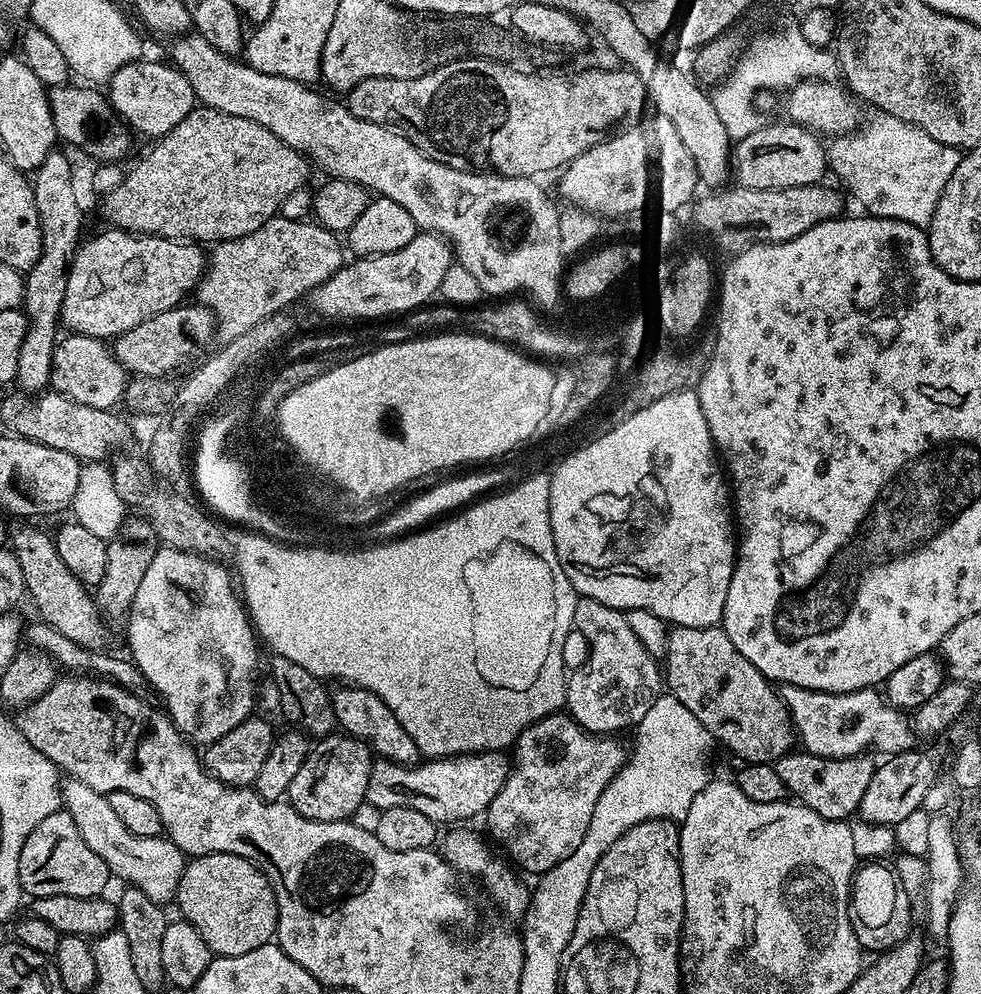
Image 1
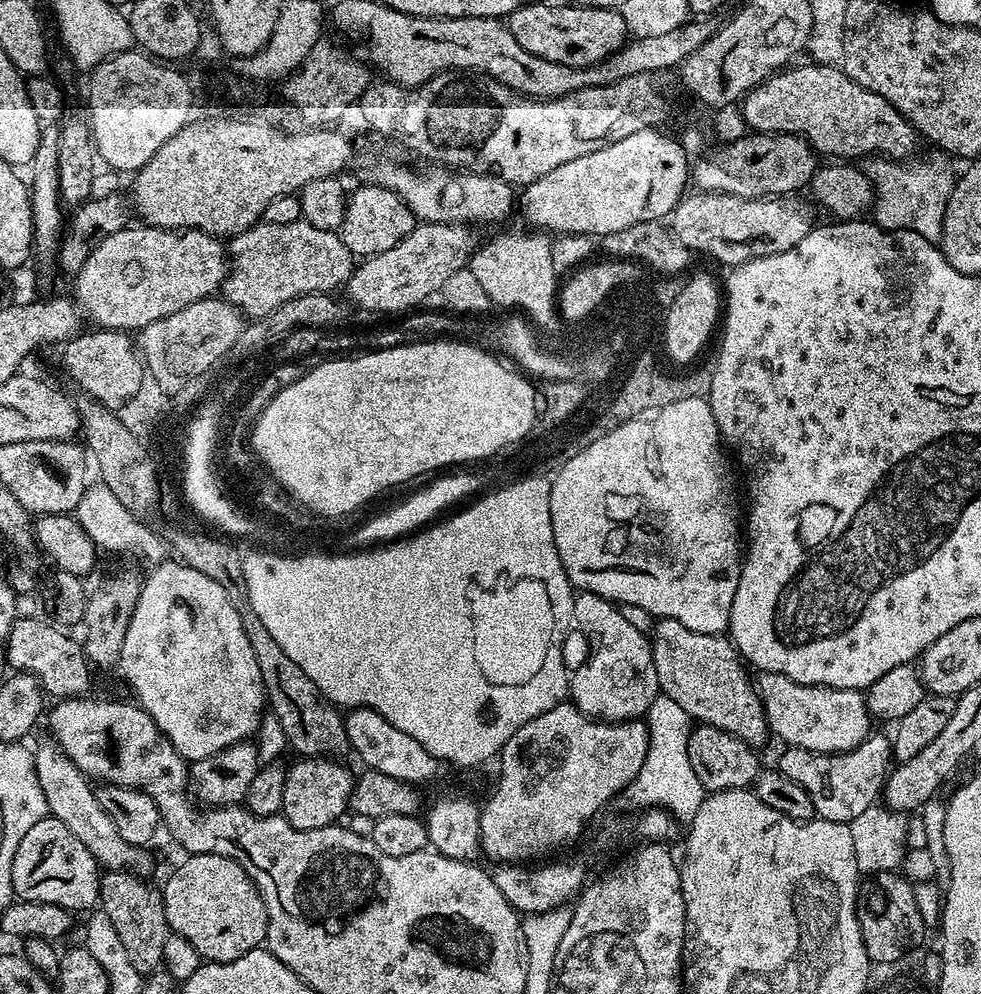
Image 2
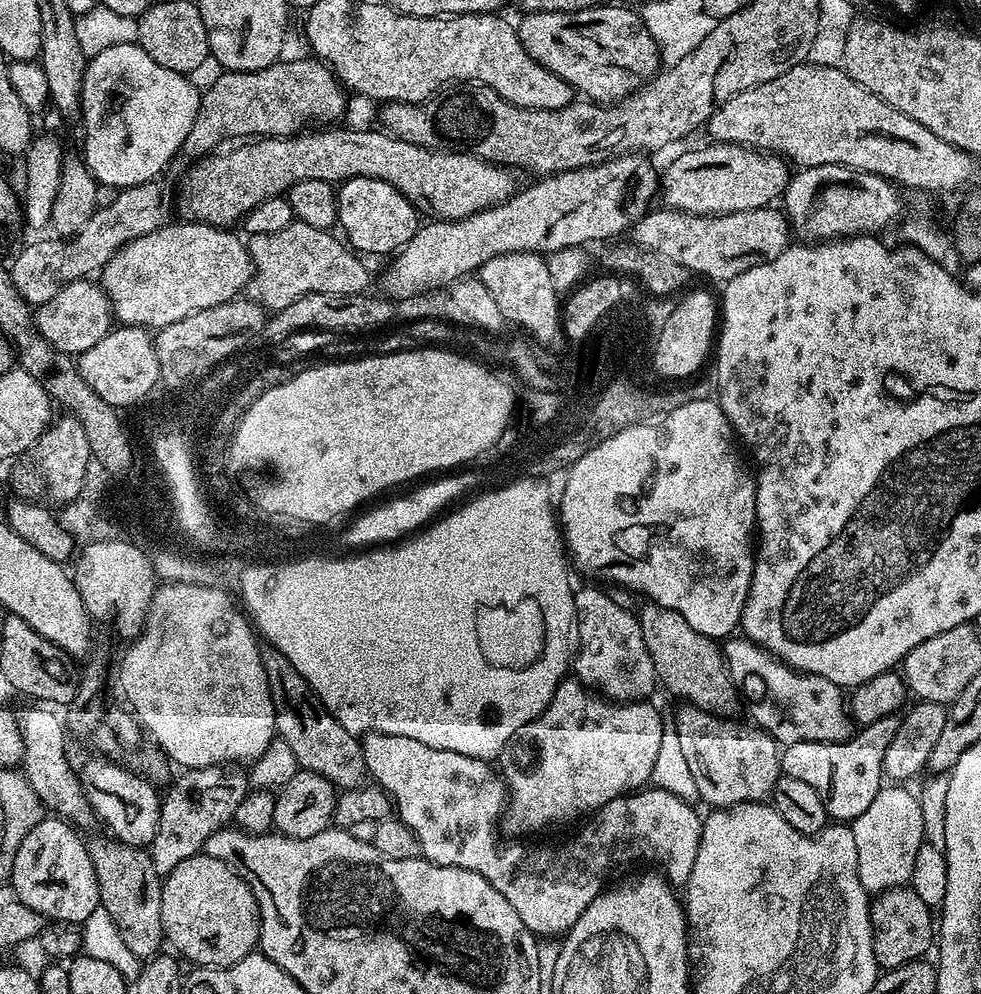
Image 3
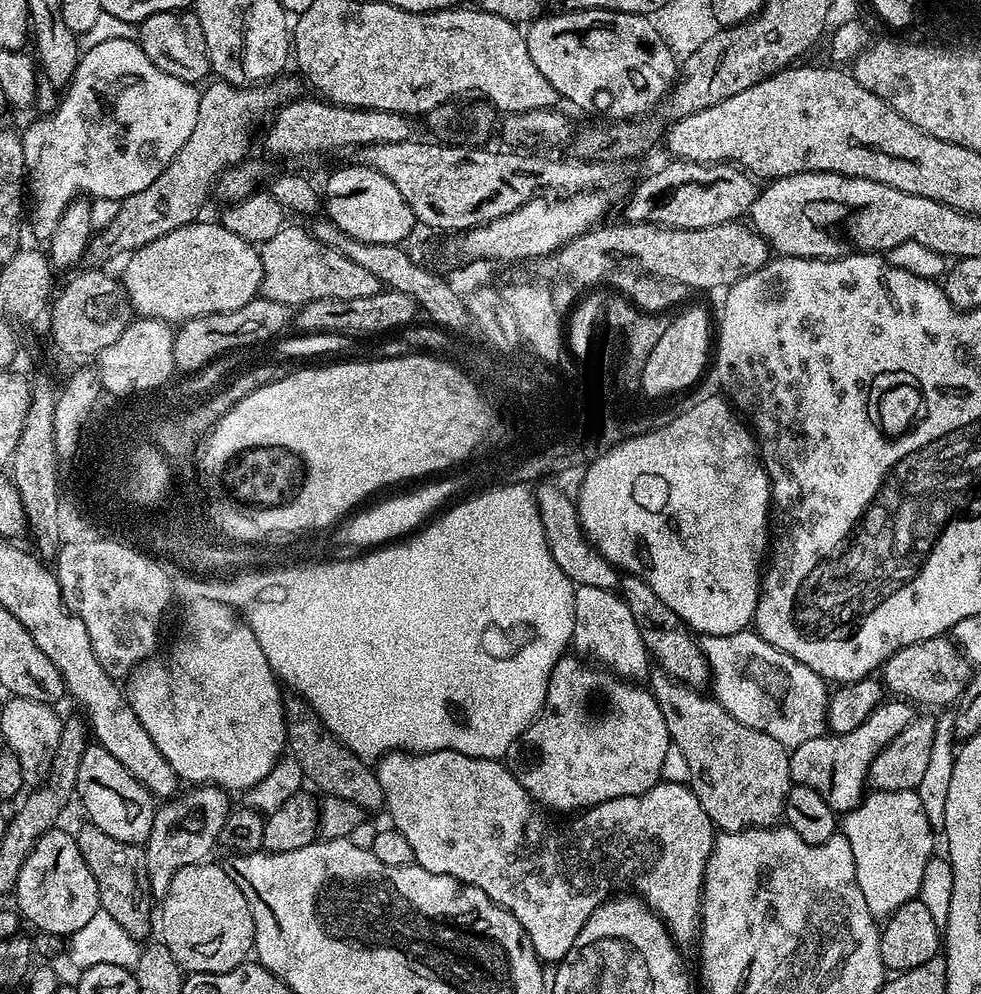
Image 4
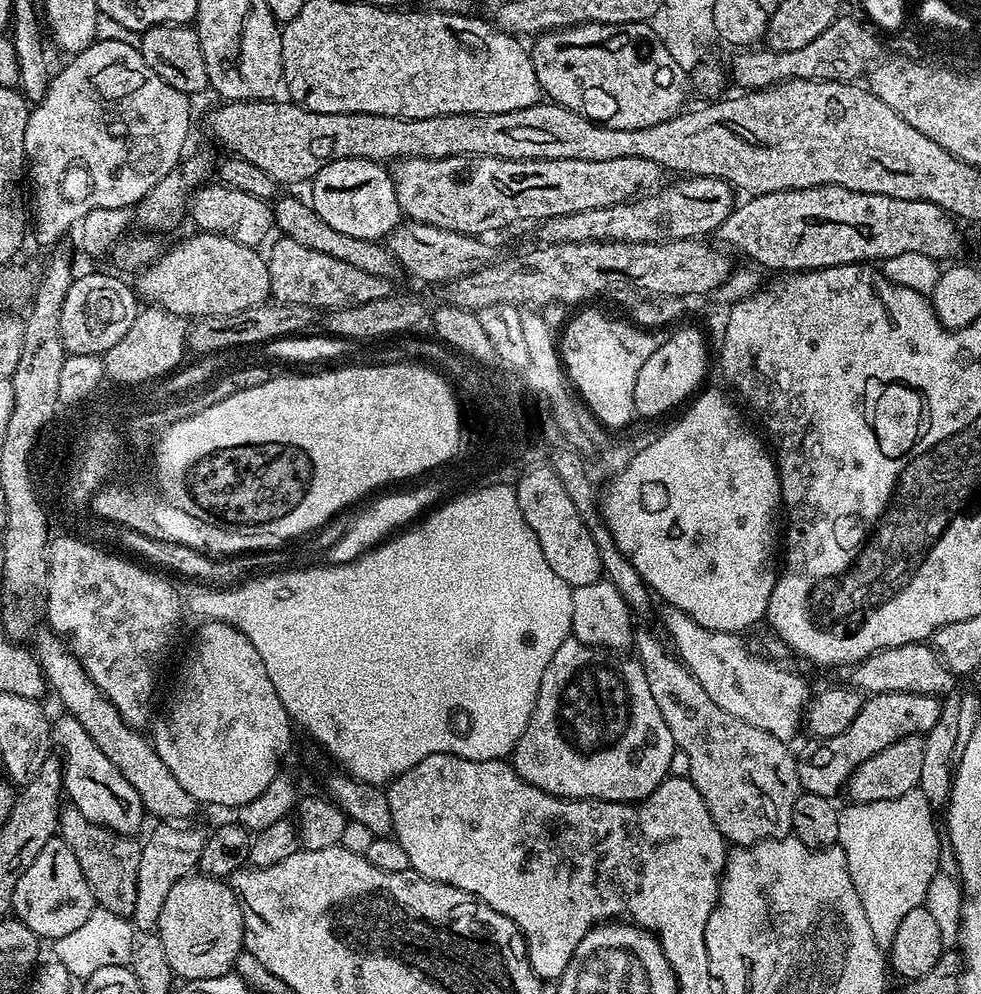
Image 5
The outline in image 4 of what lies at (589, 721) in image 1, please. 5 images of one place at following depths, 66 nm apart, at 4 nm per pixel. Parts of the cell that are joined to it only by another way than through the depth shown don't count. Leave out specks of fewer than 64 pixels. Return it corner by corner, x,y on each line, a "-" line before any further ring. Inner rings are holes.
598,586
576,588
571,647
581,657
607,668
625,680
640,682
644,675
644,679
649,675
650,657
642,642
642,634
638,634
638,622
634,622
634,614
630,614
630,606
624,597
616,592
602,590

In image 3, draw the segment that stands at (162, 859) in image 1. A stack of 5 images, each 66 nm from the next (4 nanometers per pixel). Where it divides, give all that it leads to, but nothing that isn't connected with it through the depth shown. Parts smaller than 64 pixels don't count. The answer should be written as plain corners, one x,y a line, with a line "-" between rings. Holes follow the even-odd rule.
32,706
19,713
20,733
24,743
24,762
22,772
33,787
43,807
49,813
60,818
67,818
77,825
93,823
92,807
80,785
79,775
73,765
68,762
66,754
66,724
63,719
55,716
48,706

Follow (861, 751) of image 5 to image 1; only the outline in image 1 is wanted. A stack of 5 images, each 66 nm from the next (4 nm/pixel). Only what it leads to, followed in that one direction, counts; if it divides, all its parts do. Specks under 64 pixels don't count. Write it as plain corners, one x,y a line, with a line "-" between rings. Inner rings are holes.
793,750
775,761
774,767
778,778
782,778
789,793
799,803
822,814
824,820
847,821
852,818
848,816
855,817
859,813
862,794
866,794
866,786
870,786
870,780
876,773
877,761
872,761
870,757
871,755
861,754
831,760
825,756
815,756
812,752

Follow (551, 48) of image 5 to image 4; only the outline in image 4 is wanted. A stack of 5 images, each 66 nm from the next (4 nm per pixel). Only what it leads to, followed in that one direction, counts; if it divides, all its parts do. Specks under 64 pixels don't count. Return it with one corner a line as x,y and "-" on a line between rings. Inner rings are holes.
593,8
563,11
557,16
544,14
529,23
524,38
538,74
554,86
557,97
564,99
565,96
574,107
584,112
597,112
600,116
608,116
604,118
609,121
619,122
644,118
660,99
661,103
671,93
678,79
678,61
649,17

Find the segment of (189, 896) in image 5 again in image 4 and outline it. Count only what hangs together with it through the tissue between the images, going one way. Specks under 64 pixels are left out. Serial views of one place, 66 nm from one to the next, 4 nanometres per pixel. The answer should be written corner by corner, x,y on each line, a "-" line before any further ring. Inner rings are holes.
201,862
182,866
178,874
170,882
170,890
162,897
158,908
159,939
174,954
185,973
194,972
229,972
240,967
249,959
254,948
254,918
250,914
250,906
242,894
242,890
234,882
231,871
227,867
219,868
213,862

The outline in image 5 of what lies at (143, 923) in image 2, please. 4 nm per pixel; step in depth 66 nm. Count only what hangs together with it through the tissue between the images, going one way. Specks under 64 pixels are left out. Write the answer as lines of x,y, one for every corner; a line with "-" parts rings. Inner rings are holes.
71,806
60,809
59,839
64,840
74,850
74,858
78,858
78,866
82,866
82,874
92,891
97,905
110,914
118,914
131,918
134,904
138,902
138,866
140,865
139,843
130,836
111,832
101,824
90,822
79,810

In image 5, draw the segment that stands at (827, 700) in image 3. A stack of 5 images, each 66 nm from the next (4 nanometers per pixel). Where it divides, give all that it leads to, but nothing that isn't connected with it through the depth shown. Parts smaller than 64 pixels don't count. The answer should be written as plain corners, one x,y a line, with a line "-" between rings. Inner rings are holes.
677,608
661,609
660,620
668,631
671,647
690,674
702,682
702,690
710,694
712,701
726,714
734,714
734,718
742,718
742,722
750,722
750,726
758,726
758,730
766,730
774,738
791,741
806,716
810,699
807,682
798,673
779,668
774,661
751,652
739,635
706,630
706,626
698,626
694,618

